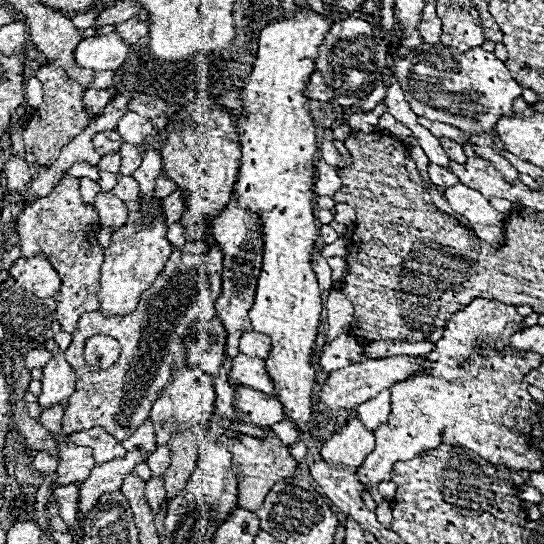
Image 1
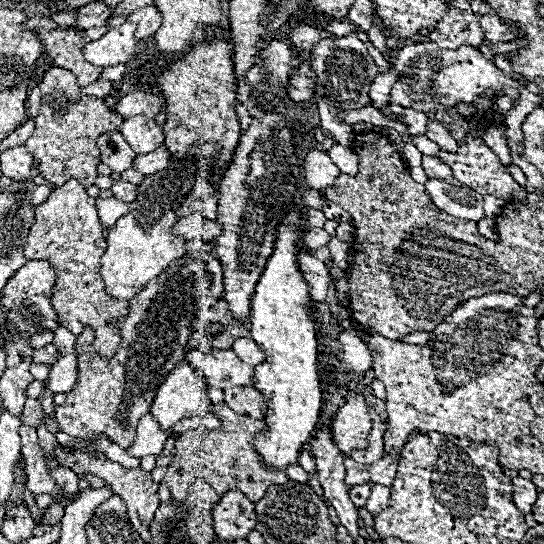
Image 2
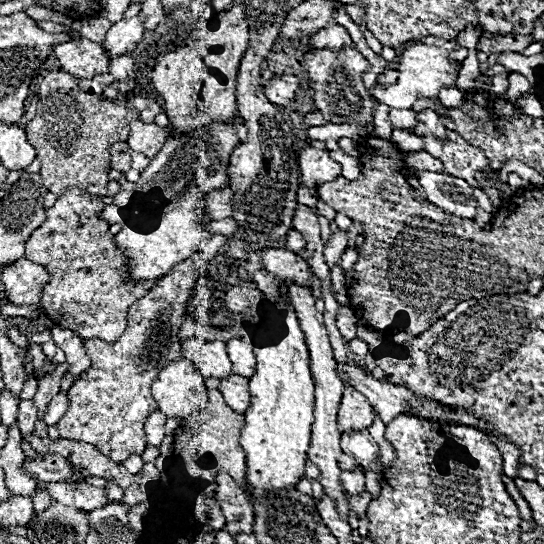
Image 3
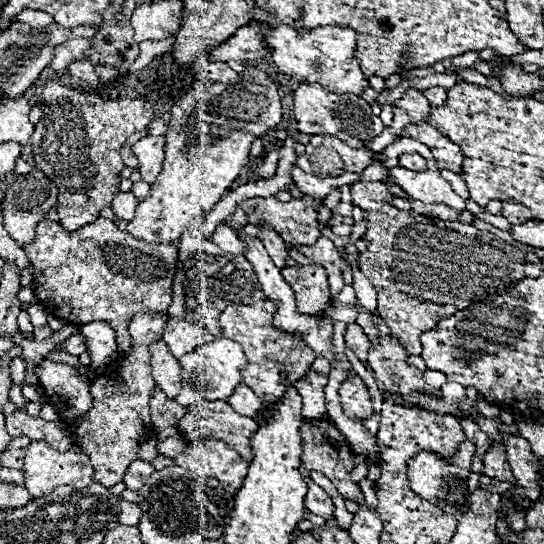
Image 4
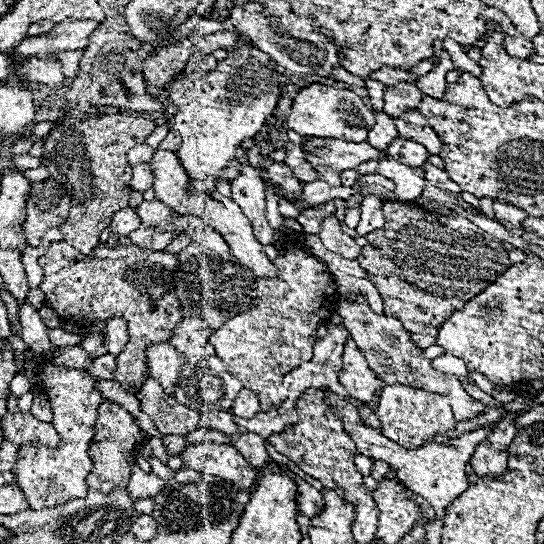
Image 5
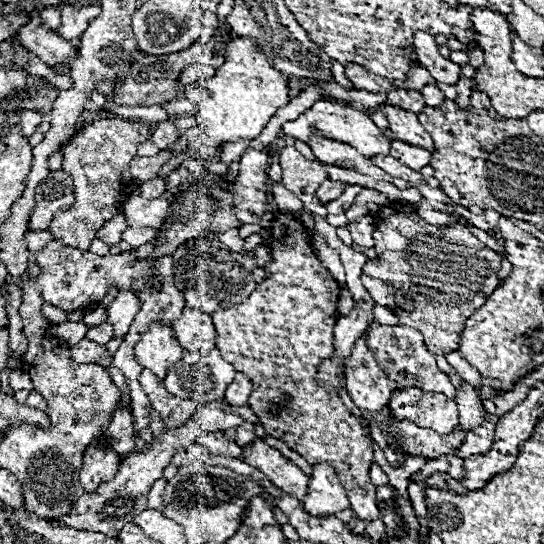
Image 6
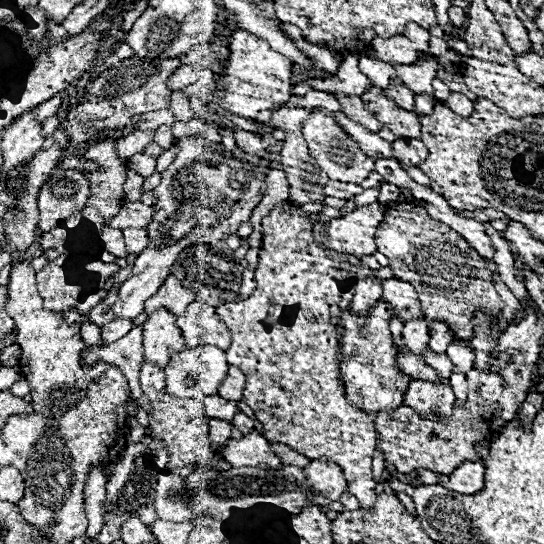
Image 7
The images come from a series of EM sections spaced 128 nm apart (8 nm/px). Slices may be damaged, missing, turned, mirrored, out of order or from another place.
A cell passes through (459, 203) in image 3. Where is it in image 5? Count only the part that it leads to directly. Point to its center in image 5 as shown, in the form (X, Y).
(410, 181)

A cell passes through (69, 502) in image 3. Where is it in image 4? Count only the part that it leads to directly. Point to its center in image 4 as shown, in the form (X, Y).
(130, 513)

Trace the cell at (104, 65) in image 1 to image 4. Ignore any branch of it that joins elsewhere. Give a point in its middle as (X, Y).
(157, 19)

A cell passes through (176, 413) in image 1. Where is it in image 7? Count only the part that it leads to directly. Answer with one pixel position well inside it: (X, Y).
(162, 338)

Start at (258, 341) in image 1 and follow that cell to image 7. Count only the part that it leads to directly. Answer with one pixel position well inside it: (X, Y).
(194, 373)

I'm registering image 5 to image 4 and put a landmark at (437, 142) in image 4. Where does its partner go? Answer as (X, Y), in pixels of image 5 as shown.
(433, 134)

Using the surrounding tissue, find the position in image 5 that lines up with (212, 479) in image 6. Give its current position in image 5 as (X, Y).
(216, 487)

